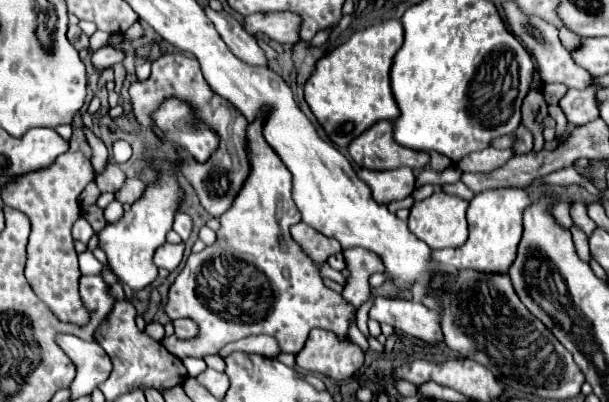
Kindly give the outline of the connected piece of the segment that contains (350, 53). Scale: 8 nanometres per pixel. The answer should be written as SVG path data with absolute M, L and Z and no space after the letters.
M392 19L356 31L346 43L332 47L316 61L316 69L306 81L304 97L328 139L340 149L348 147L354 137L358 137L376 121L398 117L400 111L390 89L390 67L392 57L402 47L402 41L402 23Z

